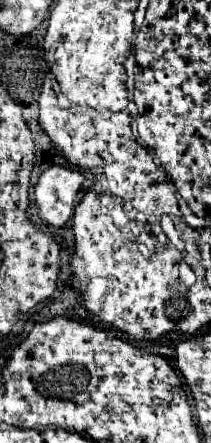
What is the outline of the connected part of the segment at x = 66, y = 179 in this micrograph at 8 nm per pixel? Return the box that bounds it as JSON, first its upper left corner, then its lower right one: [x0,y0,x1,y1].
[35,166,85,228]

